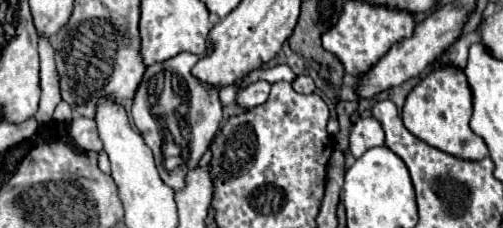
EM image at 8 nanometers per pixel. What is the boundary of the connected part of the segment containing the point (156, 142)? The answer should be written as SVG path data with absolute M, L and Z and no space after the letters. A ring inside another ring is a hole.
M181 52L165 62L149 66L145 70L145 78L143 78L141 86L137 88L133 108L131 108L131 116L133 116L135 126L139 128L147 146L155 154L155 162L157 162L157 170L159 170L161 180L173 190L181 190L185 186L185 174L187 174L189 166L195 168L199 164L201 156L209 148L209 144L219 128L219 122L221 122L219 90L213 90L211 86L197 82L197 78L193 78L193 74L191 74L191 68L195 66L195 62L199 58L201 56ZM171 84L177 90L175 96L167 94L167 86L171 86ZM163 86L165 86L165 92L163 92ZM169 140L173 140L173 146L177 146L177 150L191 150L191 158L185 154L183 164L171 172L165 168L165 156L163 156L163 150L165 150Z

